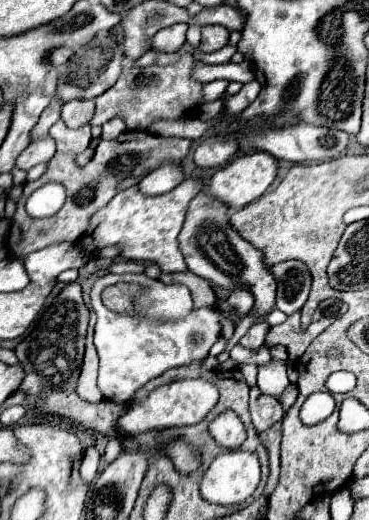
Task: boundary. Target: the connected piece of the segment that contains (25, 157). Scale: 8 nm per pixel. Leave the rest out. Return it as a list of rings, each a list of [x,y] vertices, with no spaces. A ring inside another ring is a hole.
[[[51,137],[39,139],[35,143],[31,143],[19,157],[17,157],[17,167],[23,171],[29,171],[31,167],[35,167],[37,163],[49,161],[55,155],[55,141]]]

